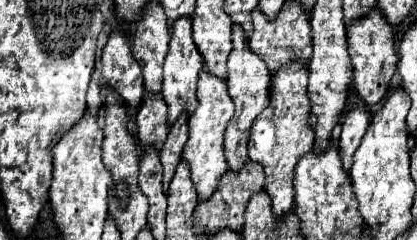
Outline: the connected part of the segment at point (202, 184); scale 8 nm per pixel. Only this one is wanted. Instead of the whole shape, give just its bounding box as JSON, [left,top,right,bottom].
[183,69,233,201]

